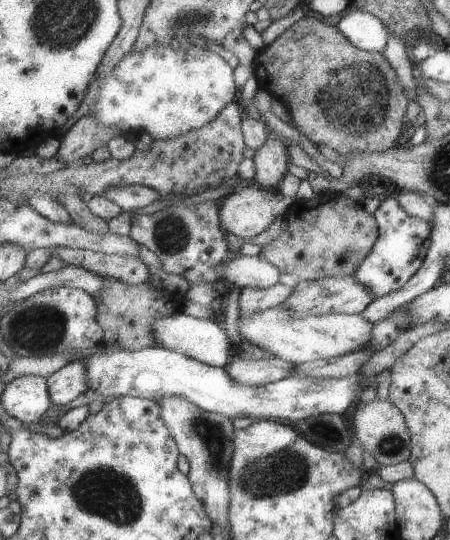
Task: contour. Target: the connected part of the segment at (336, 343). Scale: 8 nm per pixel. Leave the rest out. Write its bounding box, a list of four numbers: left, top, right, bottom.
[239,303,375,365]

